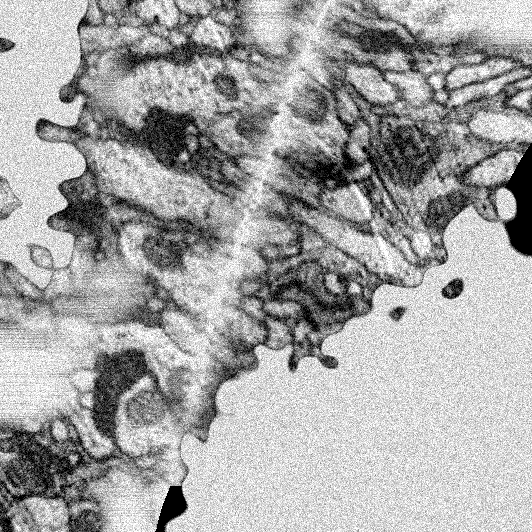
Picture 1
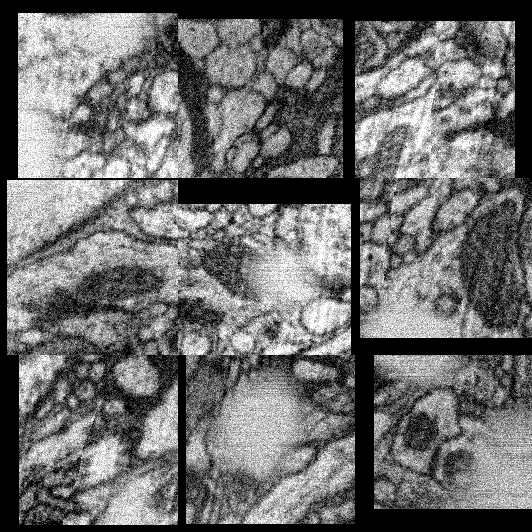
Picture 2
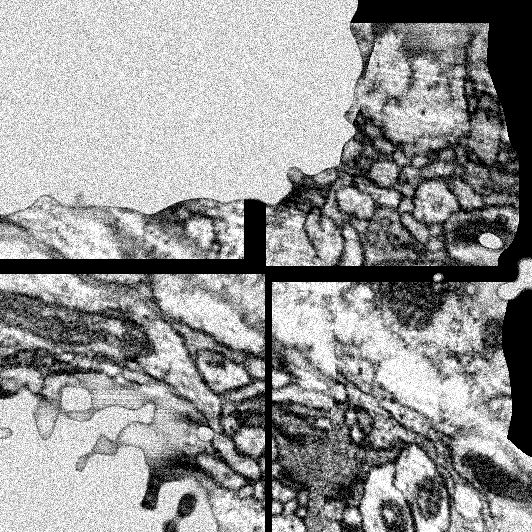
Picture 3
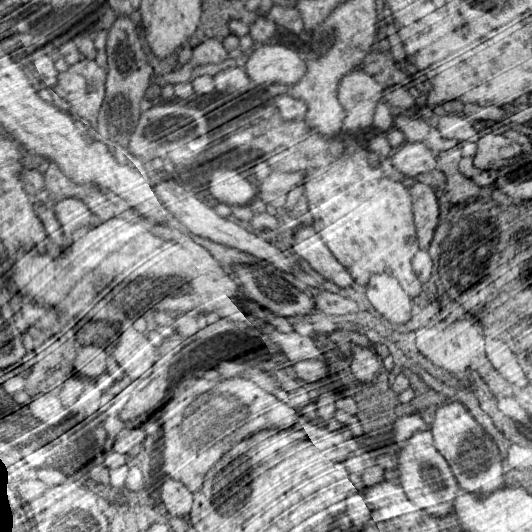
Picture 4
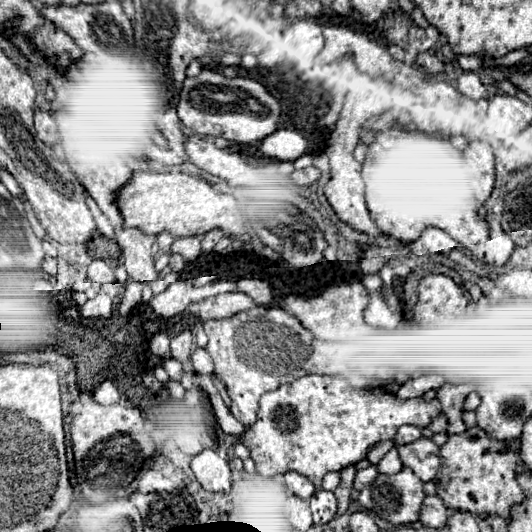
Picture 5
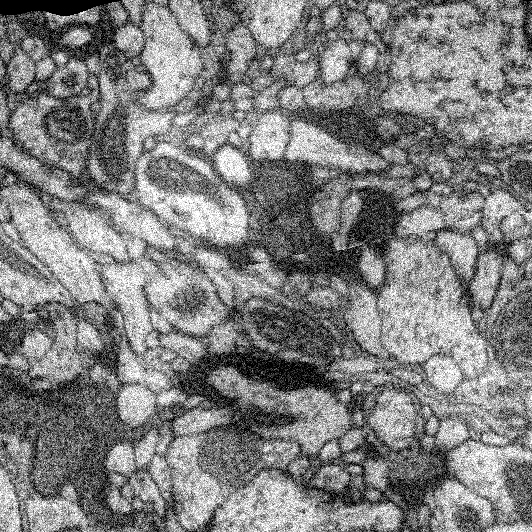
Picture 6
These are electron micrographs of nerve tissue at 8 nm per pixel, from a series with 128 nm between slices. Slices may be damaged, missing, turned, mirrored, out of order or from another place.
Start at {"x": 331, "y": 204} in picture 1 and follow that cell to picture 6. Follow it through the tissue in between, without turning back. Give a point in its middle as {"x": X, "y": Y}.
{"x": 443, "y": 375}

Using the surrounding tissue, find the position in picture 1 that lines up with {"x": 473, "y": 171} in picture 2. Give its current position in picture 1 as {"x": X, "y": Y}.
{"x": 158, "y": 99}

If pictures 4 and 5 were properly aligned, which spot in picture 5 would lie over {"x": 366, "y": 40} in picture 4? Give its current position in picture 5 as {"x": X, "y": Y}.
{"x": 386, "y": 6}

